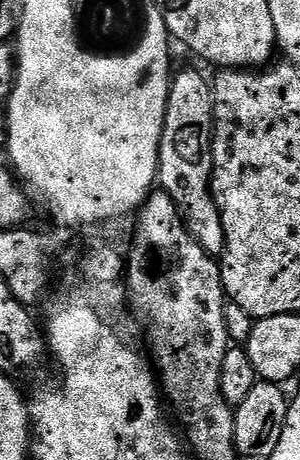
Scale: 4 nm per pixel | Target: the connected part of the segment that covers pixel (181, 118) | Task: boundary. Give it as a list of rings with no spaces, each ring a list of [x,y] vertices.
[[[185,69],[176,74],[175,81],[181,84],[185,93],[170,92],[169,105],[165,109],[165,130],[161,136],[161,160],[159,162],[159,185],[169,194],[181,210],[181,216],[193,238],[201,244],[211,255],[220,255],[225,252],[225,232],[221,226],[221,216],[217,205],[213,201],[211,182],[213,179],[213,103],[208,92],[189,93],[196,85],[201,85],[205,77],[193,69]]]

